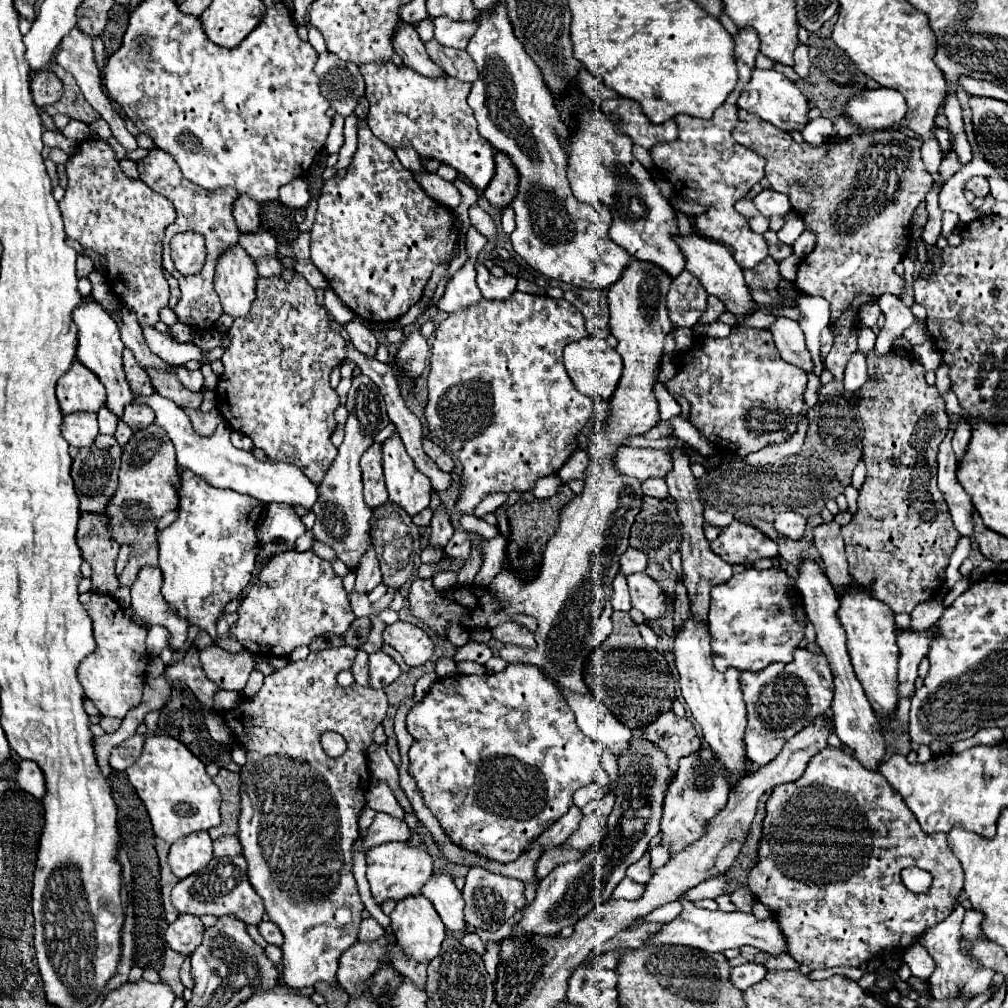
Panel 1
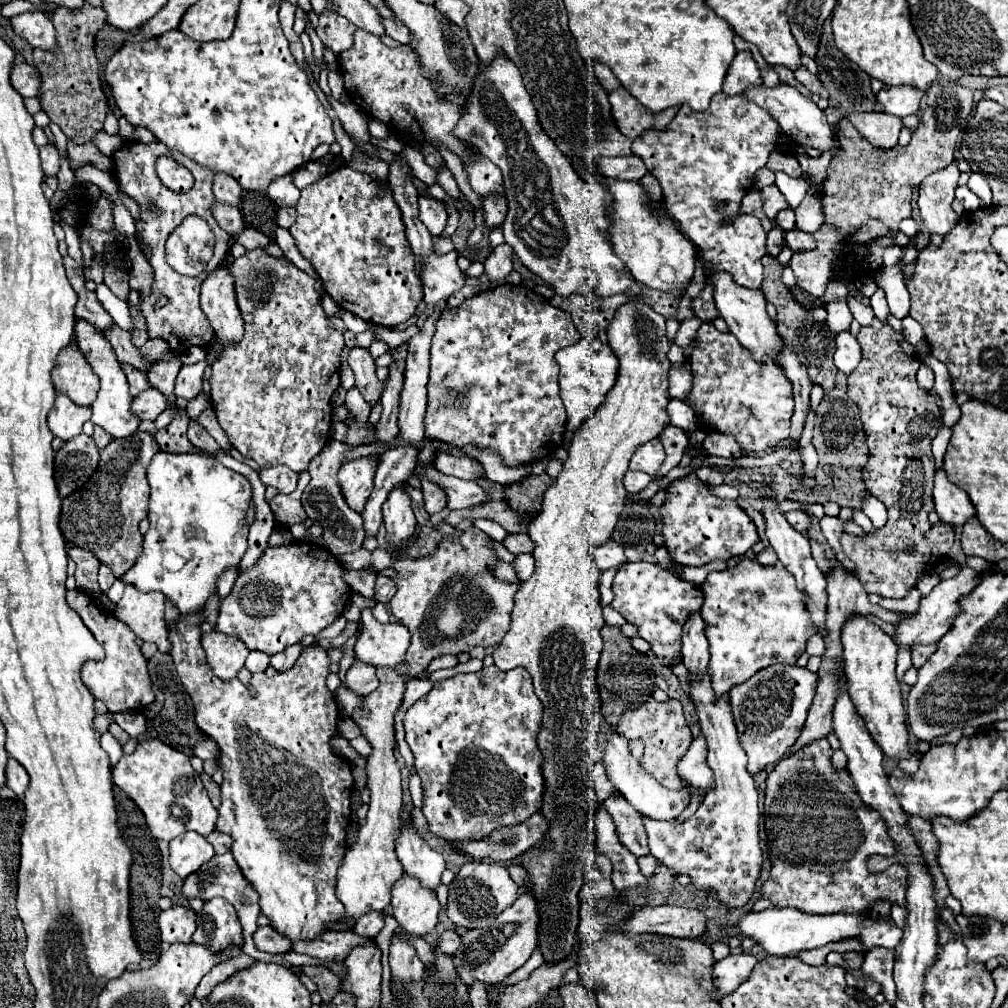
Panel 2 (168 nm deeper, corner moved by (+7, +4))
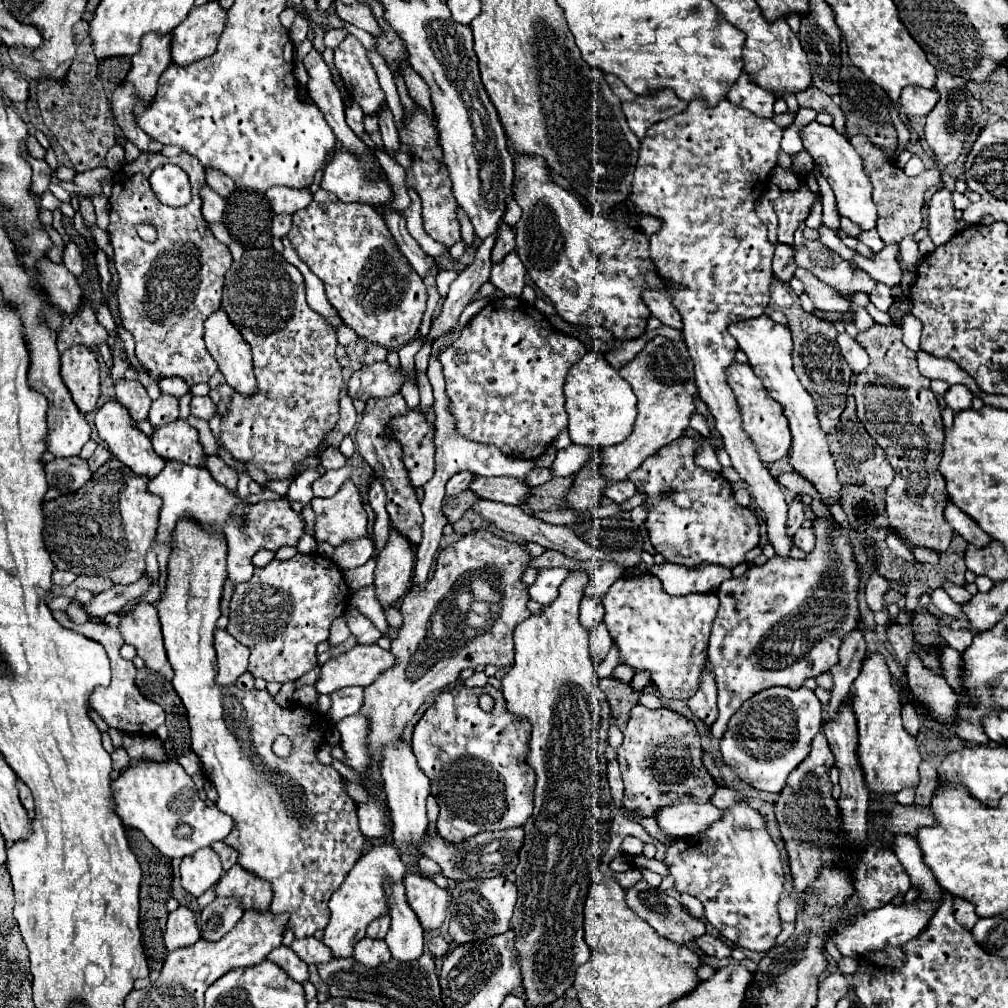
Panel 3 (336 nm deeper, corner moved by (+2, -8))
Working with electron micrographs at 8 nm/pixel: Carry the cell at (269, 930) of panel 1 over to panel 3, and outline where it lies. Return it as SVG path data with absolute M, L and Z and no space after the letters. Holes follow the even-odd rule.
M280 946L280 948L272 950L266 960L278 964L278 966L280 966L292 980L296 980L296 982L308 980L308 966L292 952L290 946Z

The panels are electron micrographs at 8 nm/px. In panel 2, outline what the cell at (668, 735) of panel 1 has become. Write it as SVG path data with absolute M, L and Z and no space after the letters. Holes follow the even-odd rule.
M649 700L637 708L631 706L621 714L615 732L625 736L625 738L631 738L631 740L635 740L635 738L645 740L645 752L643 752L643 758L639 760L639 764L659 784L663 784L665 788L673 788L673 790L679 790L685 786L683 780L679 778L677 762L685 756L693 736L691 736L691 730L687 726L687 720L683 716L683 706L679 700L667 700L667 702Z

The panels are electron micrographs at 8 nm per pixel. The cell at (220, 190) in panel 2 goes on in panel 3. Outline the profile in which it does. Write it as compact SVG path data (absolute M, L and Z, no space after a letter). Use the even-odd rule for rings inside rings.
M212 168L206 170L206 184L214 192L218 192L222 198L228 198L232 194L232 188L236 188L234 182L232 182L232 178L228 178L226 174L222 174L218 170L212 170Z

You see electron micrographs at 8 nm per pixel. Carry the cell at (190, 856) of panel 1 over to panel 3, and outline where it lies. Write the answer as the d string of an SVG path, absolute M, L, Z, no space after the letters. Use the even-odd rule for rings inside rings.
M210 848L198 850L192 856L182 858L180 876L182 876L182 888L192 896L200 896L220 880L222 876L220 858Z

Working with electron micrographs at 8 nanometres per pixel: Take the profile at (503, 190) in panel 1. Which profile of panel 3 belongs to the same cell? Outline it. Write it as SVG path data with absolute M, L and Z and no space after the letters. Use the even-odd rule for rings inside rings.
M500 224L496 232L496 244L492 248L492 262L500 262L508 252L514 250L514 228L508 224Z

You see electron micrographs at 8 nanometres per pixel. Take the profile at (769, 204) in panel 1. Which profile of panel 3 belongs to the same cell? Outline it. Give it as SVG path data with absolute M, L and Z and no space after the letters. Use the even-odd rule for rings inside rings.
M806 184L798 192L782 192L778 200L774 200L774 212L778 214L778 242L790 244L794 242L794 232L802 220L806 220L812 202L814 202L814 192Z

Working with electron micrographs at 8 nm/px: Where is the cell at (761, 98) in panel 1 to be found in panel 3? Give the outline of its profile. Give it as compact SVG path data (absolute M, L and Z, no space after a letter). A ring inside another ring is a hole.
M816 120L806 124L800 130L800 138L804 144L804 150L814 158L814 162L818 164L822 176L828 180L828 184L832 186L834 194L836 194L836 202L838 202L838 212L840 216L850 218L852 222L856 222L862 230L872 230L876 226L876 206L872 202L872 184L868 180L868 176L864 174L862 168L862 158L858 156L858 152L852 148L852 144L848 142L846 136L842 136L840 132L836 132L832 126L824 126L818 124Z

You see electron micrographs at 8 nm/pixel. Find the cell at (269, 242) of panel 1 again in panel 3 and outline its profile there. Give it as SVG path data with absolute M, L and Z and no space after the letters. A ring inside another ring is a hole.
M202 188L202 214L210 224L224 224L224 204L226 200L220 198L212 188Z

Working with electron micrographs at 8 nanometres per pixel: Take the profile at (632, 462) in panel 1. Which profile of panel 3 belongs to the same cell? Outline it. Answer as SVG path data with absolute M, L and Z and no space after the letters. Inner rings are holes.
M680 436L672 444L660 448L650 456L628 480L632 480L640 492L646 492L646 504L650 506L646 528L650 542L666 562L686 568L698 568L700 564L720 564L734 568L746 560L746 552L758 546L758 520L756 516L738 506L732 496L732 486L718 472L708 472L694 464L694 452L698 444L692 438ZM674 490L668 500L662 500L662 492Z

